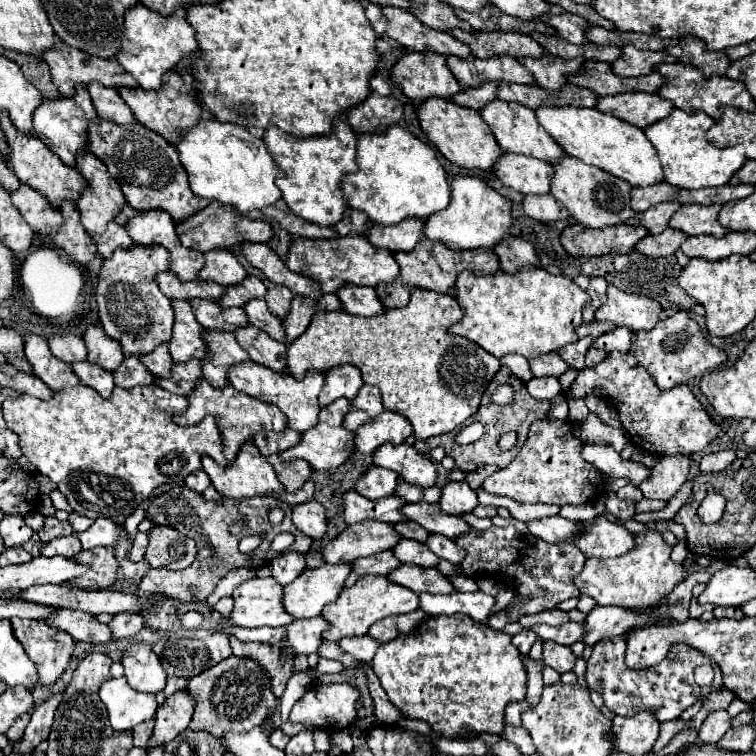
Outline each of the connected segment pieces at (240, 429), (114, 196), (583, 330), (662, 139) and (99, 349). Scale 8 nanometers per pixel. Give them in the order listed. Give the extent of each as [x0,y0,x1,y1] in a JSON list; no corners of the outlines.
[[173,379,287,463],[77,153,127,235],[575,321,615,339],[645,109,745,189],[83,325,125,371]]

